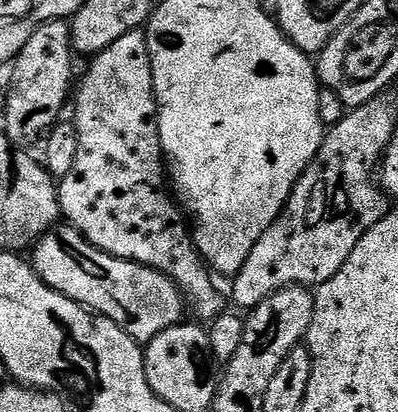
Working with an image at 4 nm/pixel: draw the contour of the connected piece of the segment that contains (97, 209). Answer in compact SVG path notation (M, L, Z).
M145 29L133 30L120 36L116 44L93 55L89 62L90 67L87 68L82 83L81 78L77 83L72 98L72 121L78 133L76 164L72 164L72 172L68 172L68 176L57 183L62 218L70 221L67 223L96 249L111 254L113 258L150 266L171 278L182 293L185 309L194 317L191 319L209 324L223 313L222 294L214 287L215 275L194 247L183 211L168 193L162 145L158 135L158 105L154 99L154 77Z

